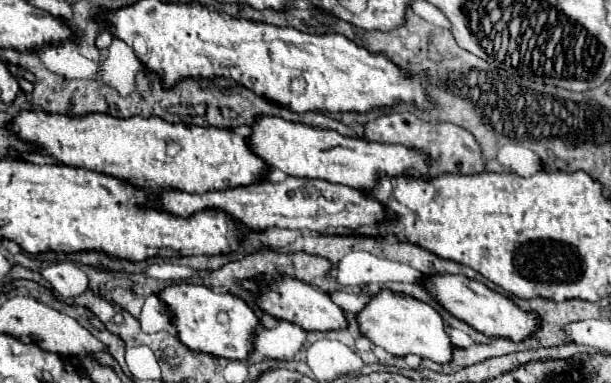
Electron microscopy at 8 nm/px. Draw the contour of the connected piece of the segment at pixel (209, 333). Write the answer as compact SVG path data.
M191 283L171 285L163 289L159 297L173 313L173 323L177 327L179 339L189 349L233 361L249 359L249 353L253 351L253 339L259 327L259 317L241 297L235 297L231 293L217 293L205 285Z

